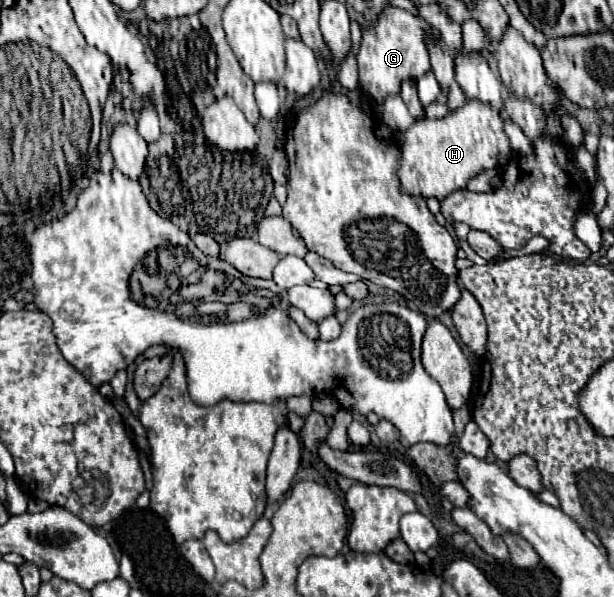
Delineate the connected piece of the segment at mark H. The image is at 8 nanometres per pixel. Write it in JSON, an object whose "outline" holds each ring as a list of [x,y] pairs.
{"outline":[[[477,99],[469,101],[465,107],[457,109],[451,115],[445,115],[443,119],[421,119],[415,121],[403,135],[399,141],[399,149],[401,149],[401,157],[399,157],[399,167],[397,167],[397,179],[401,185],[401,191],[407,195],[421,195],[423,199],[439,199],[443,201],[447,195],[451,195],[453,191],[465,189],[467,181],[477,175],[481,169],[496,169],[500,162],[509,157],[512,151],[509,150],[508,137],[504,131],[504,124],[499,117],[499,113],[491,107],[485,105]]]}

